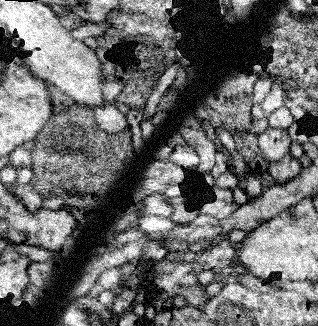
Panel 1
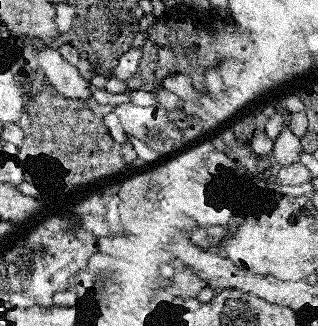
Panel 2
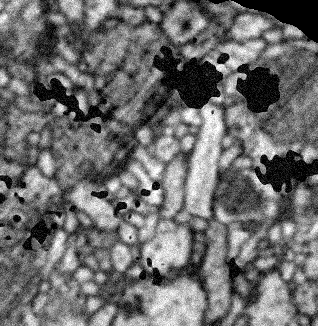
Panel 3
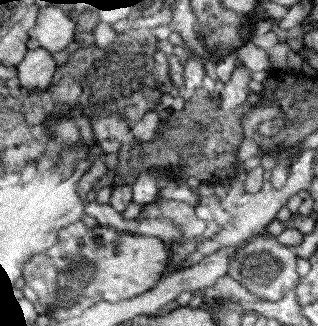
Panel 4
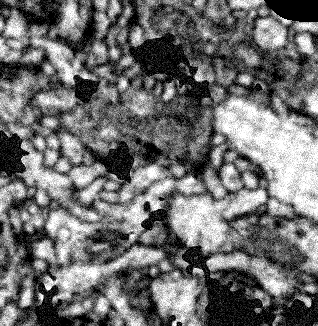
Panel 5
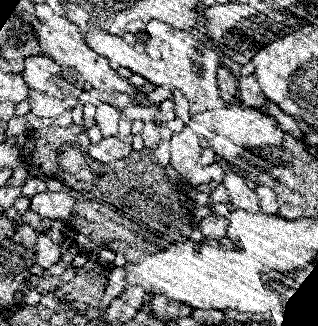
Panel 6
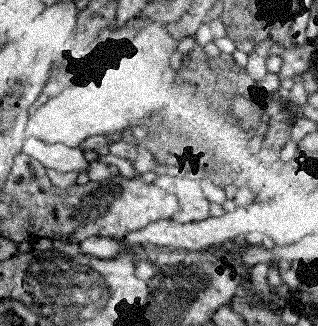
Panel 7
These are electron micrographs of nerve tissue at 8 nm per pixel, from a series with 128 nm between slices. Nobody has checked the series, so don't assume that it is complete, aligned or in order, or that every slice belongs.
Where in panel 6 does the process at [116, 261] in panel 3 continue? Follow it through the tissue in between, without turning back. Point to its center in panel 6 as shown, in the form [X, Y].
[211, 226]

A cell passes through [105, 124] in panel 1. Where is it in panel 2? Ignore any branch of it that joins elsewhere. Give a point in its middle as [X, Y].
[65, 79]

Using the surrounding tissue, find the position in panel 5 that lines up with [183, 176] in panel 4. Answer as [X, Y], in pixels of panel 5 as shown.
[146, 149]

